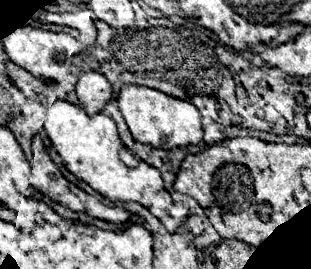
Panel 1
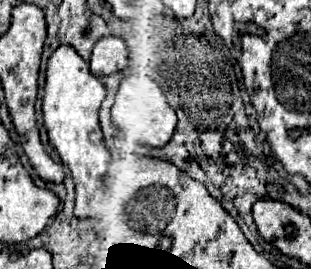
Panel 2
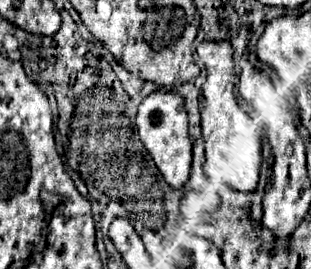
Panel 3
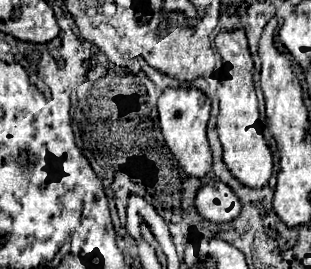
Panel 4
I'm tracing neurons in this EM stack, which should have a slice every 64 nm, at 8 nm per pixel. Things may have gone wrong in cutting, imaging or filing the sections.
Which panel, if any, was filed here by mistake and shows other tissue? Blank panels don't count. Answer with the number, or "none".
none

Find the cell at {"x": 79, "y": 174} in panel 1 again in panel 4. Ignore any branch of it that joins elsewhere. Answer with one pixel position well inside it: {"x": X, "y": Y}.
{"x": 247, "y": 157}

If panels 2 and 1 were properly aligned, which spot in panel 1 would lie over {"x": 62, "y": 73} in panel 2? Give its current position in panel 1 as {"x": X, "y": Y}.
{"x": 68, "y": 131}

